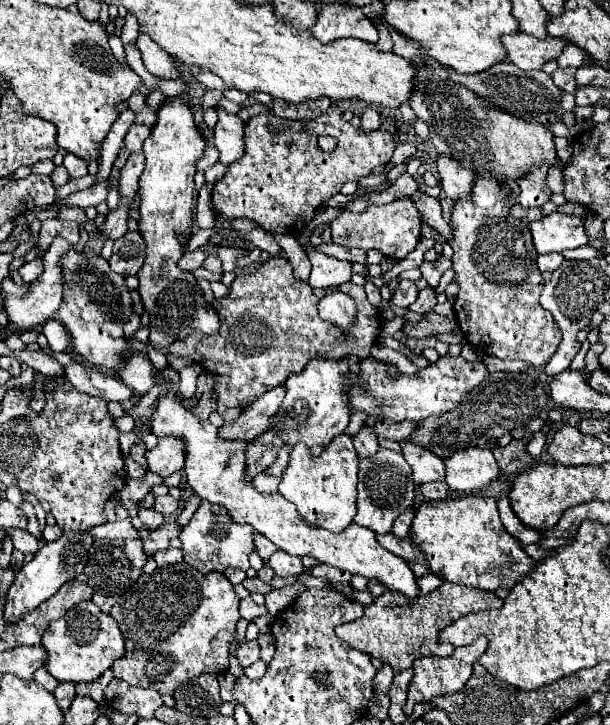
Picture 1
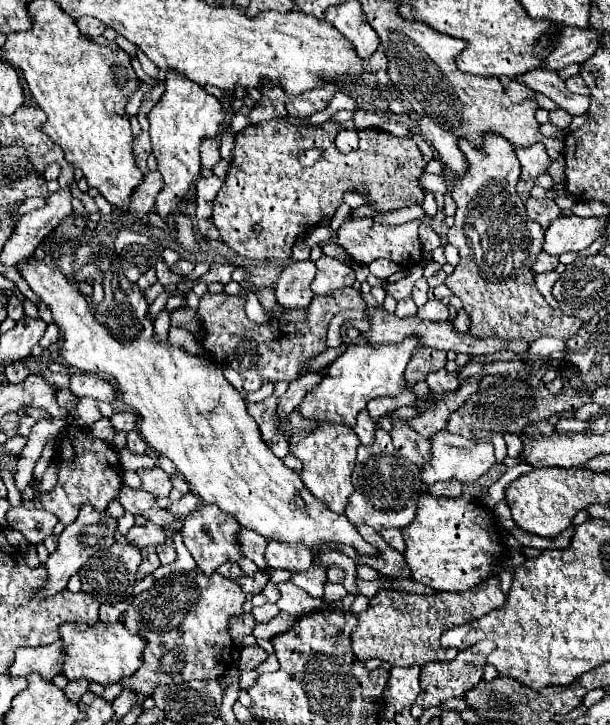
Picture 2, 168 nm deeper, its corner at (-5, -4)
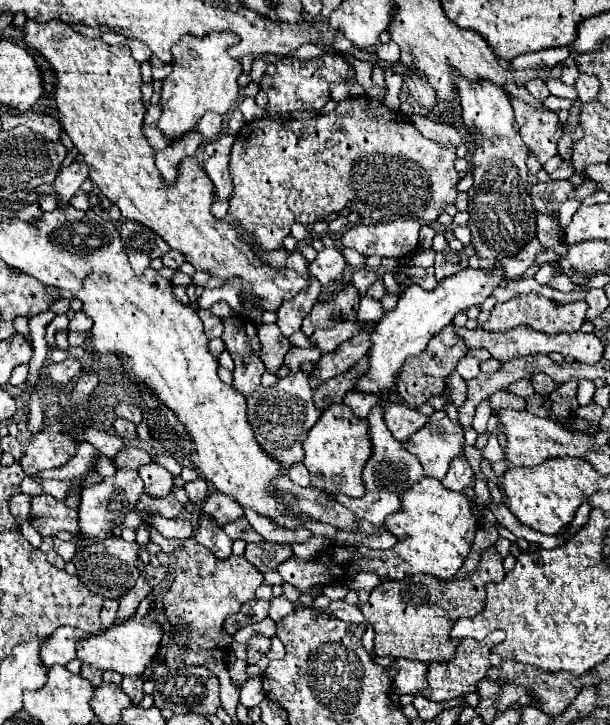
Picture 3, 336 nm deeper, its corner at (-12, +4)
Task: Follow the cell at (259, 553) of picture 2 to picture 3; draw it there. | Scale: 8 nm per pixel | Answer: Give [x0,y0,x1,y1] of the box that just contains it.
[222,516,260,542]

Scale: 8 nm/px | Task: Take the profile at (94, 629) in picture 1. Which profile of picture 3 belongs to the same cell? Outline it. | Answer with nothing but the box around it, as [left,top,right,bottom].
[78,616,162,676]

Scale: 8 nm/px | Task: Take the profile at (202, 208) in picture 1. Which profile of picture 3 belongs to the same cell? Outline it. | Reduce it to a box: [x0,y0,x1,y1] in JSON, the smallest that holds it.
[204,154,232,200]

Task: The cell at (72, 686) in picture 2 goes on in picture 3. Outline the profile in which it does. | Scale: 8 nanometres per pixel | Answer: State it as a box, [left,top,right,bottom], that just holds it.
[80,664,102,688]

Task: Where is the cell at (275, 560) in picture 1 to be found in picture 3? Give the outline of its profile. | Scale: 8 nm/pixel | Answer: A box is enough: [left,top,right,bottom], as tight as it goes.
[244,510,312,544]

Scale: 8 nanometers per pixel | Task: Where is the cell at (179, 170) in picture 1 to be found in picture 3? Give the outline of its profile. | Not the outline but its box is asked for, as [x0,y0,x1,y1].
[158,30,242,142]

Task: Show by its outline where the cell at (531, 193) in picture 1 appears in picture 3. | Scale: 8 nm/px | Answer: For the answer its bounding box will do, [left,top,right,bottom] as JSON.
[510,96,564,164]

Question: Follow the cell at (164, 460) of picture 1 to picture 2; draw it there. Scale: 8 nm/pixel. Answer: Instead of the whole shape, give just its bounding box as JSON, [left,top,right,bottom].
[137,466,171,496]

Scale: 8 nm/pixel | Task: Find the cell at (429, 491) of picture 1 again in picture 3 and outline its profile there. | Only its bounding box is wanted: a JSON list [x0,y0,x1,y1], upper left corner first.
[442,456,474,492]

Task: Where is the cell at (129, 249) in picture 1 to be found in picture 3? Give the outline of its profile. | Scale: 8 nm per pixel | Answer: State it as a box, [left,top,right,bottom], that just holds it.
[120,220,170,274]

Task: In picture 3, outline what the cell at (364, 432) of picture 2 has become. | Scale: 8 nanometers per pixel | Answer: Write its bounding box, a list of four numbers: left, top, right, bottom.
[342,390,380,418]

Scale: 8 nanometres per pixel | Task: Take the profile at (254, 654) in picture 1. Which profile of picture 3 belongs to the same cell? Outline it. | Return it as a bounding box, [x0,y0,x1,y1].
[246,634,270,664]

